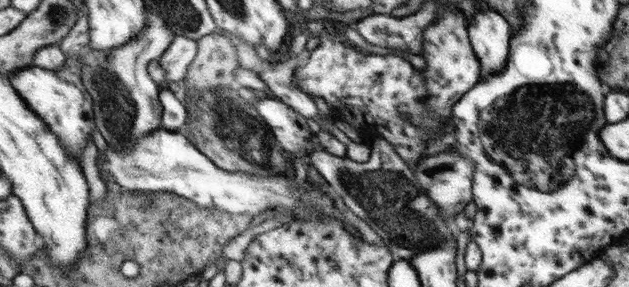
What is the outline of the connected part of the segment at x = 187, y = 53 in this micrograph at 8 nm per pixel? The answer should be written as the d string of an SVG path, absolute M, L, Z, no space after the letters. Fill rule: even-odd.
M178 35L170 50L161 58L163 67L167 69L168 82L184 83L187 80L189 67L197 58L199 49L199 41Z

